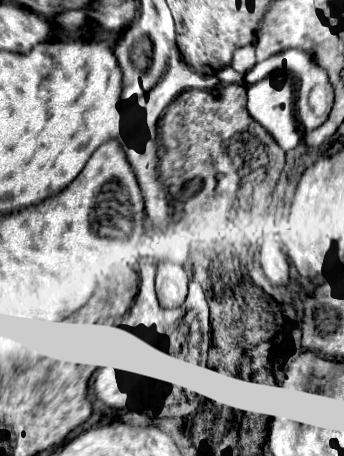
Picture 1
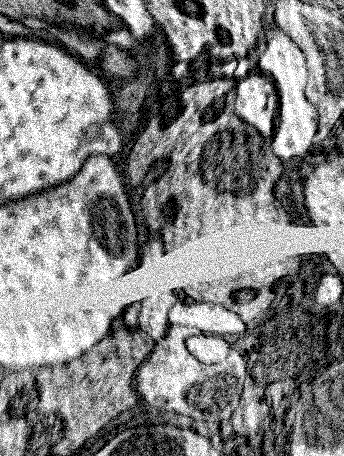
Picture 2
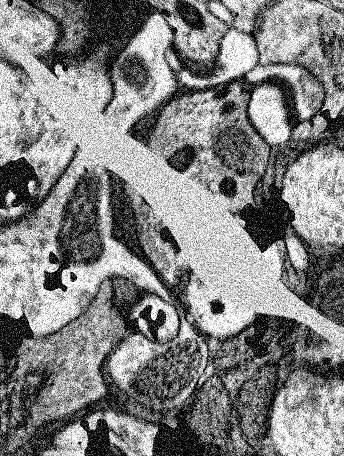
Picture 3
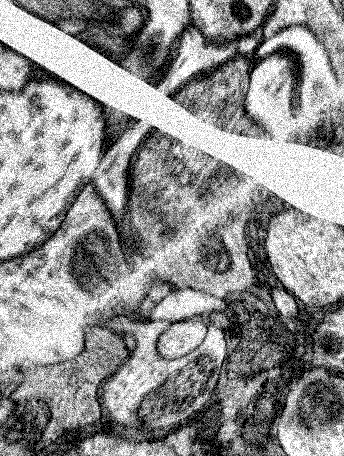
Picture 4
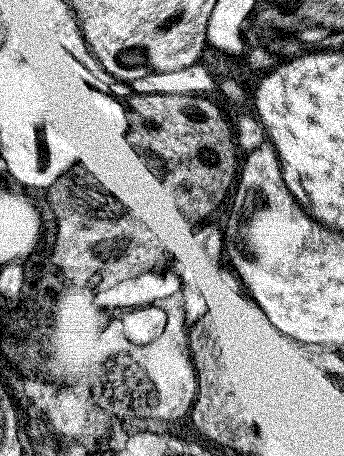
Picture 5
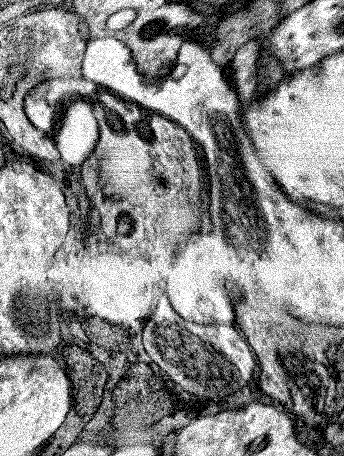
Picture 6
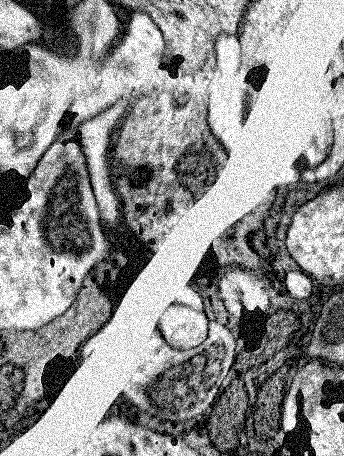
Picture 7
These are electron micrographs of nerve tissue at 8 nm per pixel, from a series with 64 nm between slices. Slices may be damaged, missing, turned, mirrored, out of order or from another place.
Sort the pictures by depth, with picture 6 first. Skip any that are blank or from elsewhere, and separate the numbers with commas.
6, 3, 7, 1, 4, 5, 2

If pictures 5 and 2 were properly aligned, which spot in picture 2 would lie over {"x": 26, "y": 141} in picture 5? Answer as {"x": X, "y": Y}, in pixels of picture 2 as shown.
{"x": 288, "y": 114}

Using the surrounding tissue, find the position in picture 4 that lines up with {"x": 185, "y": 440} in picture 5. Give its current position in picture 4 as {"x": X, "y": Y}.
{"x": 111, "y": 442}

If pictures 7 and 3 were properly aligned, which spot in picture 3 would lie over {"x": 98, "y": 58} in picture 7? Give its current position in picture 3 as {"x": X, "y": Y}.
{"x": 113, "y": 46}

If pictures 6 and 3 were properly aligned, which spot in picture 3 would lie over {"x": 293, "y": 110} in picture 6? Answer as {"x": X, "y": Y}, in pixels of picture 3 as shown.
{"x": 31, "y": 116}

